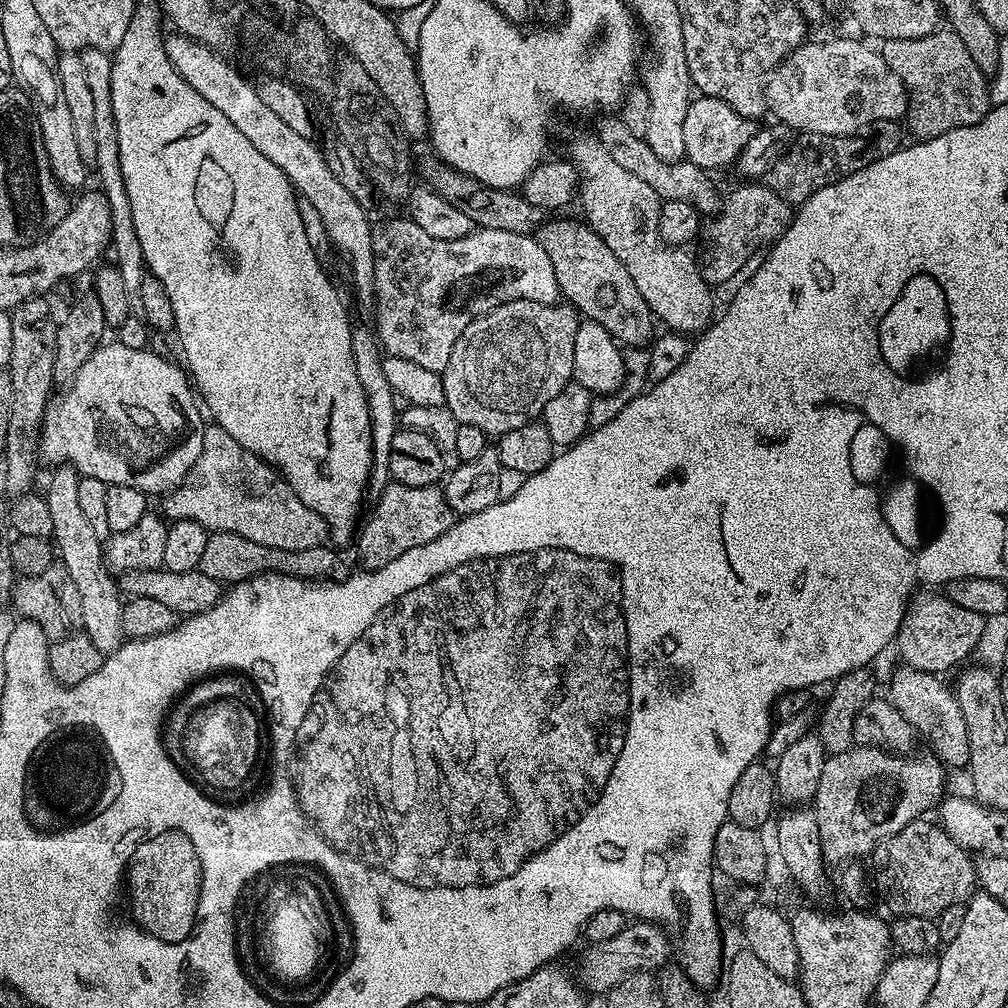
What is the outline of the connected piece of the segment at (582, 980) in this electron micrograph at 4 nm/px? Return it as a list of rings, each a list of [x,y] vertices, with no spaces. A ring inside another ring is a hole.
[[[632,922],[622,930],[622,934],[610,938],[610,942],[588,944],[585,949],[584,957],[580,960],[579,983],[589,993],[592,991],[607,994],[611,988],[618,986],[618,982],[622,982],[622,978],[630,974],[645,970],[659,970],[667,965],[670,960],[668,958],[668,952],[670,956],[670,936],[659,924]]]

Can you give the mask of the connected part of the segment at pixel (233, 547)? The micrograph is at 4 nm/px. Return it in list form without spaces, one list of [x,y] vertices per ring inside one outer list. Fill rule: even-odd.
[[[211,533],[198,570],[221,584],[240,583],[263,572],[284,573],[300,579],[327,580],[333,583],[344,581],[350,574],[345,560],[335,547],[319,544],[300,551],[278,550],[277,547],[262,546],[248,538],[233,533]]]

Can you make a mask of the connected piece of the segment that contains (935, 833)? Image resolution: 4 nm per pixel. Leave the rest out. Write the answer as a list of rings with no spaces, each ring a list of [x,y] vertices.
[[[928,818],[908,823],[897,834],[886,837],[872,853],[870,860],[874,862],[872,882],[875,891],[877,895],[879,892],[895,917],[938,918],[942,910],[949,906],[965,905],[975,895],[978,886],[975,861],[968,850],[958,846],[939,823],[930,822]]]

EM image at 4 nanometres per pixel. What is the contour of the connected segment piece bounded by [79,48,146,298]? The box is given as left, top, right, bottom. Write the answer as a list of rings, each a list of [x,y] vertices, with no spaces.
[[[85,48],[79,53],[82,67],[86,73],[86,83],[90,86],[90,95],[94,102],[94,150],[96,162],[94,172],[100,175],[99,191],[104,193],[110,206],[112,219],[111,251],[116,251],[114,267],[122,274],[122,282],[126,282],[129,296],[136,298],[140,294],[140,283],[146,275],[142,246],[138,246],[138,233],[134,230],[134,217],[130,211],[130,198],[126,195],[126,184],[122,182],[122,166],[118,158],[118,130],[114,122],[114,106],[110,90],[110,74],[112,73],[112,57],[109,53],[93,48]]]

